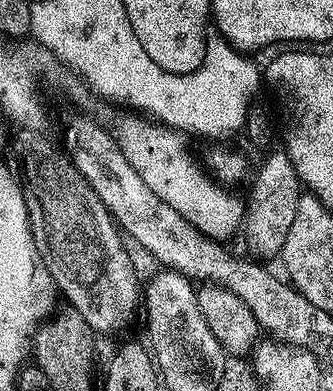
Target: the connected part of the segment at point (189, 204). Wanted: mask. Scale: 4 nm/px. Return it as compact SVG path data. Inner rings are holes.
M146 117L133 118L126 123L124 150L128 157L128 165L132 165L132 169L136 169L136 173L140 173L140 177L144 177L144 185L148 185L148 189L152 189L152 193L156 193L156 197L160 197L160 201L172 205L172 209L176 209L185 216L191 226L197 227L203 234L209 235L211 238L221 239L220 237L228 236L237 227L239 230L244 223L243 206L240 207L234 200L224 195L220 191L222 189L200 167L198 169L190 161L186 155L185 141L187 142L187 140L173 127L163 127L161 123L151 121Z

